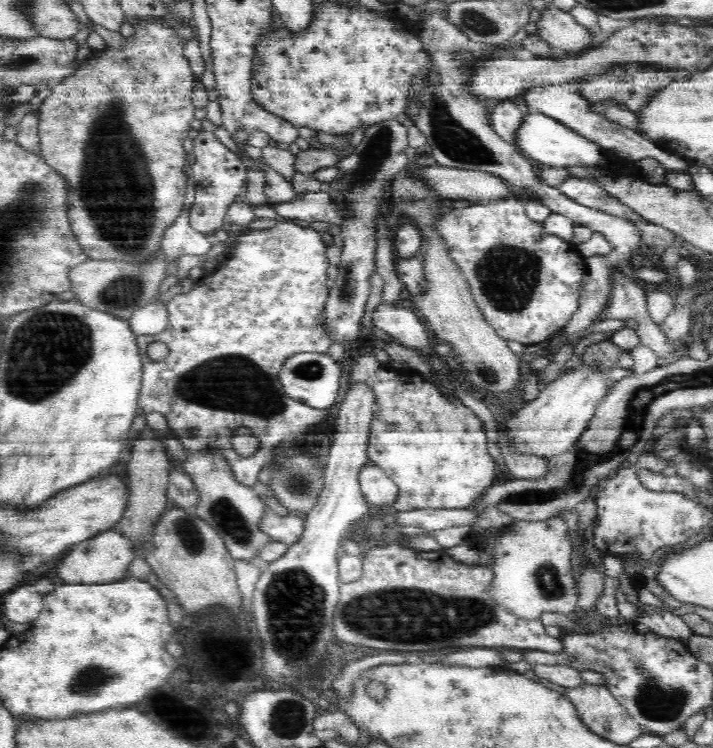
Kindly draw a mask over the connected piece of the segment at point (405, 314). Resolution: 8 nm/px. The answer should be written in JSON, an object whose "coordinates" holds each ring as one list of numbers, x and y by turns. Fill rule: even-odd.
{"coordinates":[[384,301,375,306,372,312,373,324,393,336,398,343,410,350,431,352,428,335,418,318,417,313,404,303,390,304]]}

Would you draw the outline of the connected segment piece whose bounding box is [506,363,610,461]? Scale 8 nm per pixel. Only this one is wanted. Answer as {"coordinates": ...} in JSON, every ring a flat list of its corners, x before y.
{"coordinates":[[579,364,569,372,561,373,557,379,548,383,534,400,516,411,514,418,506,424,508,436,512,438,511,454,536,456,551,461,556,455,568,452,586,430,593,419,595,406,609,391,606,380,609,371,602,372,596,366]]}

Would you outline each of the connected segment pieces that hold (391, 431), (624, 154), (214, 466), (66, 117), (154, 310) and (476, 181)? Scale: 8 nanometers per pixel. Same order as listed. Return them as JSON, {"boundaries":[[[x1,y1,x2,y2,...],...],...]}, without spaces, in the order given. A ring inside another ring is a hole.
{"boundaries":[[[373,352,360,354,350,371,350,386,366,383,376,397,376,412,370,424,366,450,369,464,378,465,394,481,400,490,397,500,391,504,396,511,417,509,450,510,472,507,496,482,496,465,499,459,488,444,484,425,478,416,461,403,441,395,438,387,425,380,418,372,408,374,394,364,380,363]],[[566,86,532,88,522,92,519,100,524,101,530,110,547,114,561,121,562,124,581,133,582,136,585,136,590,141,600,144,604,149,609,150,620,158,635,162,643,158,654,157,654,160,657,160,658,164,662,164,668,171,679,170,689,174,688,168,690,168,691,164,686,159,661,149,656,143,645,140,645,137,638,136,638,133,628,129,628,127,606,119,599,109,593,108,582,96]],[[188,453,183,467,198,490,199,502,193,509,195,516,218,533,232,559,251,562,259,557,261,548,273,540,261,529,266,510,262,497,251,487,238,483,229,461,220,453]],[[154,18,150,23,142,22,133,26,134,36,125,38,127,44,120,50,102,50,91,53,81,64,81,69,73,76,68,76,64,81,55,86,54,92,43,100,38,109,40,119,40,147,44,160,51,166,52,170,58,172,68,180,70,190,70,226,76,234,76,240,82,247,83,252,92,260,121,260,123,263,146,263,149,259,156,258,158,250,161,250,161,242,167,228,182,214,184,200,186,198,186,179,184,164,188,164,186,157,189,150,184,150,184,140,191,142,196,130,195,108,192,105,192,94,196,82,188,59,184,57,185,40,179,33,166,25,166,18]],[[162,302,144,304,127,321,136,336,158,334,168,323,166,305]],[[438,164,425,167,424,180,442,198,464,199,472,203,488,203,514,194,512,186,499,176]]]}

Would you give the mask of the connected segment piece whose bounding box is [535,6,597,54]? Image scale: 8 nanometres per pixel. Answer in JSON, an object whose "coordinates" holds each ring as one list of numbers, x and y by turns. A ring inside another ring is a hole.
{"coordinates":[[550,6,548,10,544,12,535,13,535,24,540,32,540,39,547,41,550,46,562,50,565,54,578,54,586,49,589,49,594,44,594,38,590,33,586,32,582,27,579,27,575,23,574,17,570,15,570,12,562,11,557,7]]}

